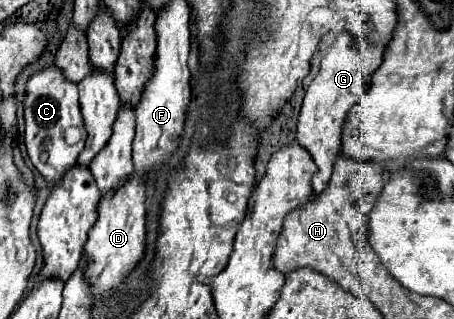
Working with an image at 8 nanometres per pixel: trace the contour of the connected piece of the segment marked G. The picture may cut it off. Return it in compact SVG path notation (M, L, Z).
M346 31L338 35L334 45L328 49L328 53L322 59L320 73L314 77L312 85L308 87L302 103L302 111L298 117L298 131L296 131L296 141L310 153L314 163L318 165L318 173L312 179L312 189L314 197L320 195L332 175L334 161L340 153L340 139L342 139L342 125L348 117L348 111L356 105L356 99L360 99L374 75L374 71L382 63L382 47L380 45L370 45L366 49L356 47L352 43L352 35Z

